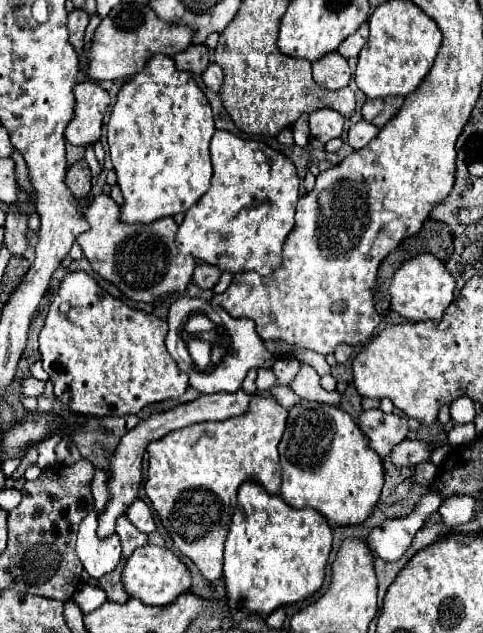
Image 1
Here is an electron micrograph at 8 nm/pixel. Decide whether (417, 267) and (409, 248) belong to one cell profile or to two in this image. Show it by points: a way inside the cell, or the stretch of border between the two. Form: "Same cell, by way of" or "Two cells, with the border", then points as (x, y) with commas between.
Two cells, with the border (390, 309), (391, 294), (389, 289), (392, 278), (396, 270), (404, 262), (420, 254), (430, 253), (445, 263)

